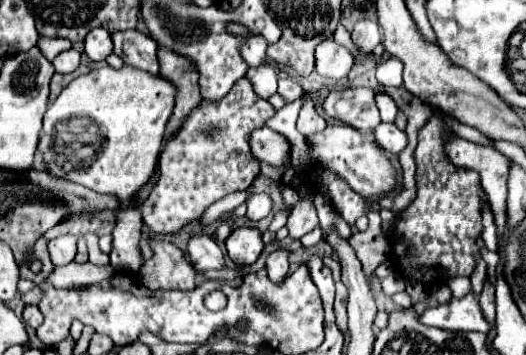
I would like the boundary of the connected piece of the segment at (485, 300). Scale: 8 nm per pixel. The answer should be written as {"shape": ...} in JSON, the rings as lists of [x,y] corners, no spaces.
{"shape":[[[490,279],[484,281],[484,289],[482,289],[478,301],[480,301],[480,307],[482,307],[484,315],[486,315],[486,319],[494,325],[494,311],[496,311],[496,307],[494,307],[494,285],[490,283]]]}

